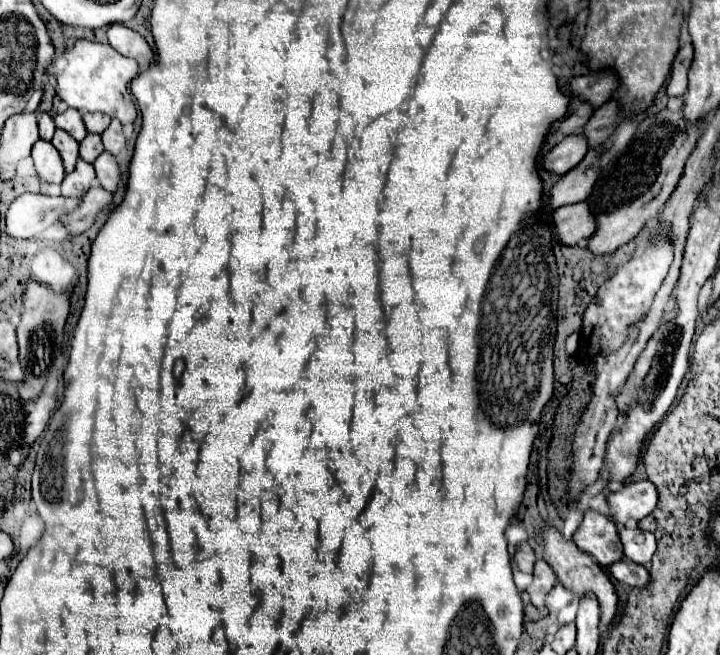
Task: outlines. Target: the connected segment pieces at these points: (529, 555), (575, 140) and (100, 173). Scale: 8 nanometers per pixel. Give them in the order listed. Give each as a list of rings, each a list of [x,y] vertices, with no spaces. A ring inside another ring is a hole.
[[[523,541],[523,543],[519,543],[517,547],[515,547],[515,553],[513,553],[513,563],[515,563],[515,567],[519,569],[519,571],[523,571],[523,573],[533,573],[533,565],[535,565],[535,551],[533,551],[533,547],[527,543],[527,541]]]
[[[569,135],[551,151],[547,151],[541,159],[541,169],[551,175],[565,175],[571,167],[575,167],[587,153],[587,141],[581,135]]]
[[[103,151],[97,157],[97,161],[93,163],[93,167],[95,167],[97,179],[103,185],[103,189],[107,189],[109,193],[115,193],[117,187],[119,187],[119,181],[121,181],[121,171],[119,171],[119,165],[117,165],[115,157],[111,153]]]

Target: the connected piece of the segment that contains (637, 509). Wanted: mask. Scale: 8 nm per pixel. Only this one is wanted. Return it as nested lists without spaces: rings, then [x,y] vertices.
[[[637,481],[623,485],[621,491],[609,493],[607,503],[611,507],[613,521],[625,523],[627,519],[643,519],[647,517],[659,501],[659,493],[651,481]]]

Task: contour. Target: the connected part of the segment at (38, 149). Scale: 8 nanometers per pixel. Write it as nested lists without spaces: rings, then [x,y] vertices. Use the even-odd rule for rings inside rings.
[[[39,139],[33,145],[33,161],[35,161],[35,169],[39,173],[39,177],[47,183],[61,183],[65,177],[65,169],[63,169],[63,161],[59,157],[59,151],[49,143]]]

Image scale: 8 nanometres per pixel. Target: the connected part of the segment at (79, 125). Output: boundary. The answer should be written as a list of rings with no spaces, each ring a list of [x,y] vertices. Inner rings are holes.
[[[67,109],[65,113],[61,115],[55,115],[55,125],[63,131],[67,131],[77,143],[81,143],[87,135],[87,129],[85,129],[85,123],[81,119],[81,113],[77,109]]]

